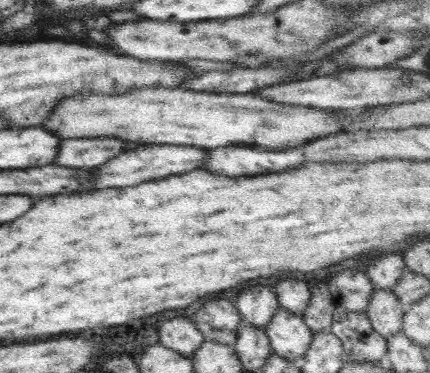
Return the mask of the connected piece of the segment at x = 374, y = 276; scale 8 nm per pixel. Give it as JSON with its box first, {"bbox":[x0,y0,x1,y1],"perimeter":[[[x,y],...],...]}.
{"bbox":[366,255,406,290],"perimeter":[[[380,255],[368,265],[366,274],[374,288],[391,290],[406,270],[404,263],[400,255]]]}

